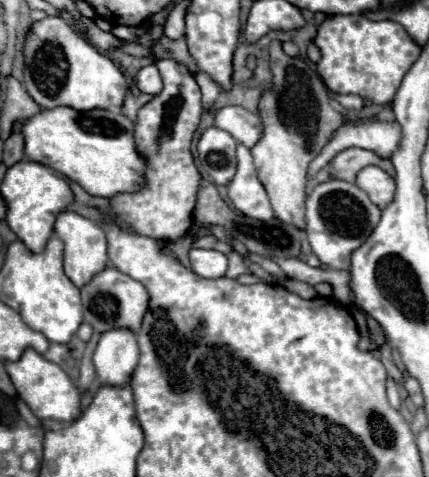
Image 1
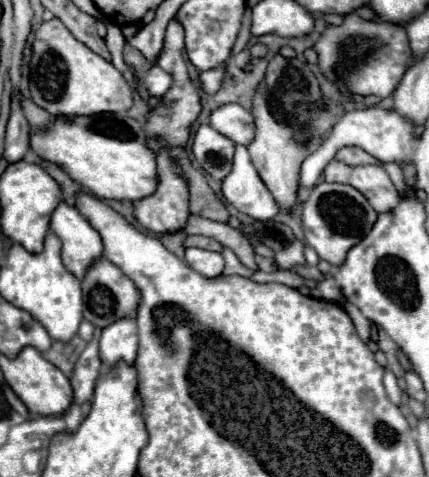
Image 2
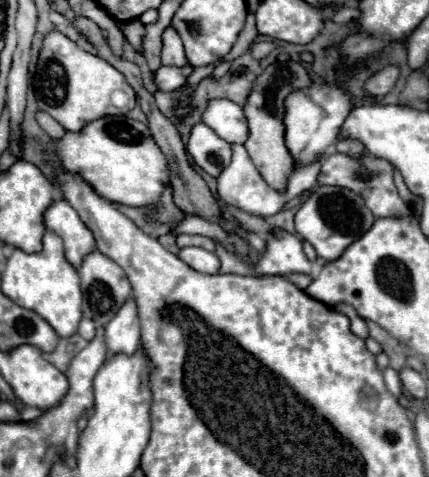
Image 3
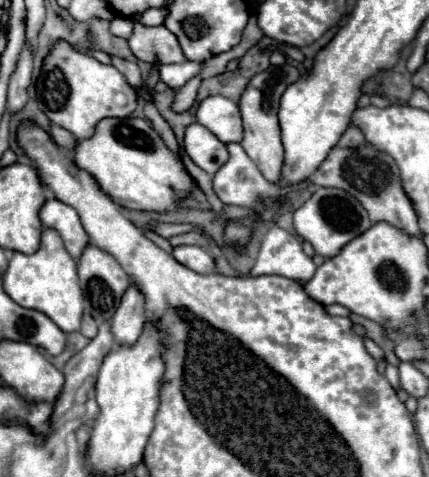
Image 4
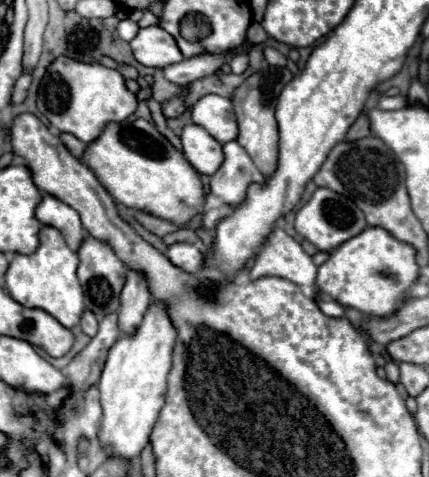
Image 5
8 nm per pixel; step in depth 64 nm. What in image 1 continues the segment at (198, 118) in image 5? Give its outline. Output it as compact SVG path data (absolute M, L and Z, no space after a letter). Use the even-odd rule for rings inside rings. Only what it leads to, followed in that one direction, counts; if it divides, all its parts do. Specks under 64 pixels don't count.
M224 106L216 110L214 124L230 132L240 144L252 148L262 138L262 120L260 116L248 112L240 106Z

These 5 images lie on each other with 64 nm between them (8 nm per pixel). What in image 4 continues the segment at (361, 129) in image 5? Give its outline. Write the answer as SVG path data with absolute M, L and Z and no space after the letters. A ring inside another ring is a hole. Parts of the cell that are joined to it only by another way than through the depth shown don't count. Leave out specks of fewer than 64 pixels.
M350 126L350 128L342 134L342 138L340 138L340 142L338 142L340 148L358 148L358 146L362 146L362 144L364 144L364 134L362 134L356 126Z

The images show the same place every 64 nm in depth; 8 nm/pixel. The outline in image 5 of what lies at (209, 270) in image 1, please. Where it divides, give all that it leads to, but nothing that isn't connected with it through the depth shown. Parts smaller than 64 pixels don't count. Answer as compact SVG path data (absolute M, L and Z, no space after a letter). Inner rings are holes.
M172 244L168 246L166 256L184 272L198 274L204 270L204 252L198 250L194 244Z

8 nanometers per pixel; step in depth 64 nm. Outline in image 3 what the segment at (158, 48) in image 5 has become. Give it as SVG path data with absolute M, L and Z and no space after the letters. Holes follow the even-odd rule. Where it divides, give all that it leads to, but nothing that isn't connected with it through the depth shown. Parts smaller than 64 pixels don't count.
M140 20L126 22L124 28L122 28L122 32L124 32L124 38L126 38L126 40L136 48L136 50L140 50L142 36L144 36L144 24L142 24ZM168 26L164 30L162 42L164 42L164 48L162 48L162 64L164 66L186 66L188 64L188 60L184 56L182 40L174 28Z

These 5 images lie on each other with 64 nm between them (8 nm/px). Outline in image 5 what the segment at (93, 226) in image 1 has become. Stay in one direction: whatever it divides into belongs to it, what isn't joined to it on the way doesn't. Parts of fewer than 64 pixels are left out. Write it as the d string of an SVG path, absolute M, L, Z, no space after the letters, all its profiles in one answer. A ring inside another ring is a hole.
M44 196L42 202L36 208L36 218L46 224L46 226L54 226L56 230L60 230L60 234L64 236L66 244L78 252L82 240L84 240L84 228L80 222L80 216L74 208L70 208L68 204L56 200L54 196Z

